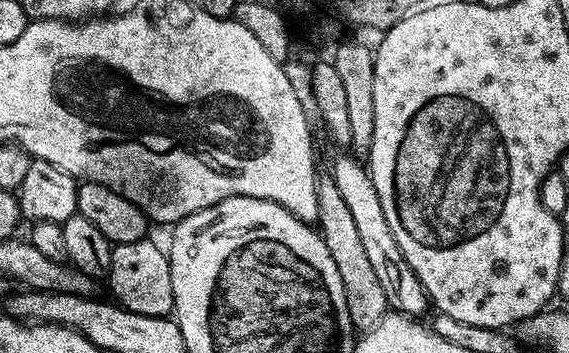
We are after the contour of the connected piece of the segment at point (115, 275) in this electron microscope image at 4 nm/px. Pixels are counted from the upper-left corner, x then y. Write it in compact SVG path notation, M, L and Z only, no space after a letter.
M152 239L113 245L106 284L112 288L111 296L119 304L138 315L167 317L173 312L174 287L168 255L163 248L159 249Z

